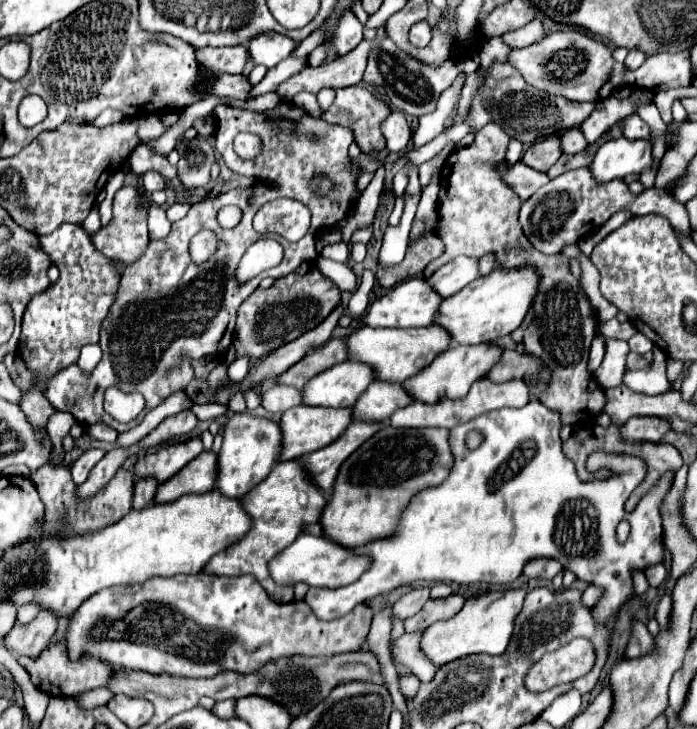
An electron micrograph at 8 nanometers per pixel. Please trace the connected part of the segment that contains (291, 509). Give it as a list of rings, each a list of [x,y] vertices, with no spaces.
[[[292,459],[292,463],[278,463],[260,485],[256,485],[248,495],[242,497],[242,503],[248,515],[252,517],[252,529],[242,541],[232,545],[228,551],[216,555],[204,571],[226,577],[256,575],[258,583],[268,591],[272,599],[292,601],[294,587],[278,587],[278,583],[274,583],[274,579],[270,577],[268,563],[302,533],[304,525],[318,523],[320,511],[324,511],[324,501],[320,505],[320,487],[316,487],[316,483],[308,483],[304,467],[300,467],[298,459]]]

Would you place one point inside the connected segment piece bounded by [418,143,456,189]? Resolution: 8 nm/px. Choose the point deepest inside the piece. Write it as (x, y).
(427, 171)

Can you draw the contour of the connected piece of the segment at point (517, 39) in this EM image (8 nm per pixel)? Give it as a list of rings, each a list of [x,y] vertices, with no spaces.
[[[534,19],[520,29],[514,29],[514,31],[500,35],[500,39],[504,39],[504,43],[508,43],[510,49],[522,49],[522,47],[528,47],[528,45],[544,39],[544,35],[546,35],[546,31],[544,31],[542,21]]]

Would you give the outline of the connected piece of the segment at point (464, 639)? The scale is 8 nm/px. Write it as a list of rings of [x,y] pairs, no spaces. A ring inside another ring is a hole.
[[[524,589],[486,591],[478,595],[468,595],[464,601],[464,607],[452,619],[446,619],[444,623],[434,623],[432,627],[428,627],[422,639],[422,649],[436,663],[436,667],[442,667],[448,661],[474,655],[474,653],[488,653],[488,655],[504,653],[514,633],[516,615],[520,615],[522,611],[524,597],[526,597]]]

